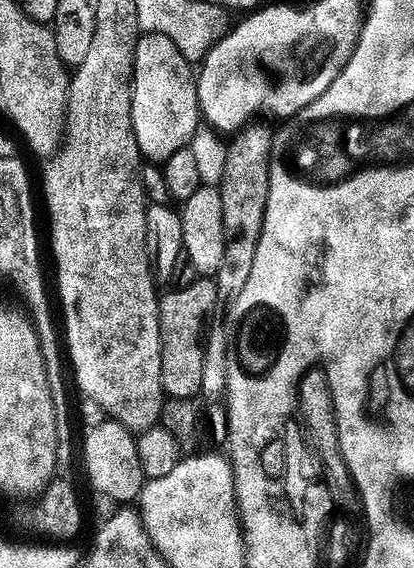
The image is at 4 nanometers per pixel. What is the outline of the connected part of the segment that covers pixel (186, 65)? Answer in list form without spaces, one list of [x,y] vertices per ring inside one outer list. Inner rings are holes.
[[[141,34],[134,49],[134,73],[132,74],[132,128],[140,146],[140,154],[148,161],[163,161],[178,149],[189,146],[196,128],[201,126],[200,101],[196,96],[194,67],[178,51],[169,37]]]

